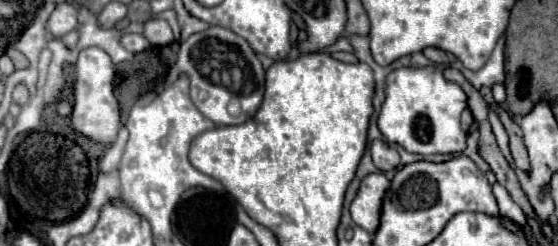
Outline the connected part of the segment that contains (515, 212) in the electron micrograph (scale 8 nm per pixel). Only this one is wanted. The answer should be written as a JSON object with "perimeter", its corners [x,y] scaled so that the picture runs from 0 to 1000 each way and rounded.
{"perimeter":[[[887,740],[880,764],[884,764],[884,797],[887,797],[891,829],[894,829],[898,878],[909,886],[909,894],[916,894],[916,902],[923,902],[923,911],[930,911],[930,919],[937,919],[937,911],[944,902],[944,886],[941,886],[937,854],[916,813],[912,780],[909,780],[894,740]]]}

